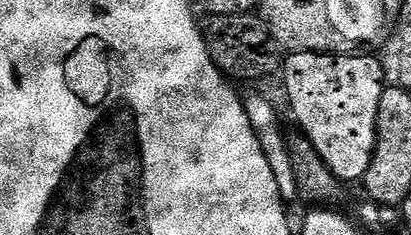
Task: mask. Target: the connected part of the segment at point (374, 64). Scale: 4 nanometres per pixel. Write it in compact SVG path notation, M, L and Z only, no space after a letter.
M291 53L286 56L281 67L283 87L287 90L287 99L291 102L291 111L299 122L298 130L321 153L321 161L329 165L332 173L344 184L358 184L369 169L375 152L375 134L377 133L377 113L381 105L381 93L385 86L385 67L381 62L371 59L370 54L361 55L318 55L317 53Z

